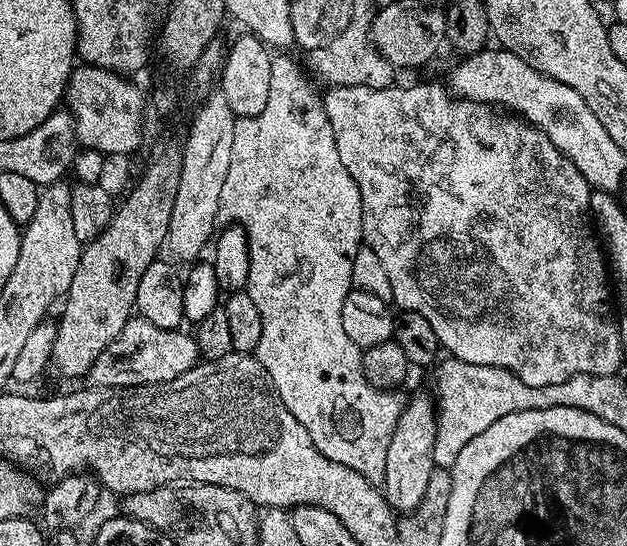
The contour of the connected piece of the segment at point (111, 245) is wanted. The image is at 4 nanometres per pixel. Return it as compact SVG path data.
M163 145L157 153L158 161L150 162L146 171L133 183L132 189L125 195L126 202L118 202L110 225L102 229L91 242L82 248L82 259L76 268L76 276L72 276L72 284L64 295L66 307L62 310L62 319L57 319L58 335L54 344L53 365L58 365L62 374L70 378L86 376L93 362L114 340L124 332L125 325L136 310L136 288L140 288L140 276L144 276L144 268L159 257L158 249L167 245L170 237L170 221L172 220L172 204L176 204L176 188L180 188L178 174L178 154Z

